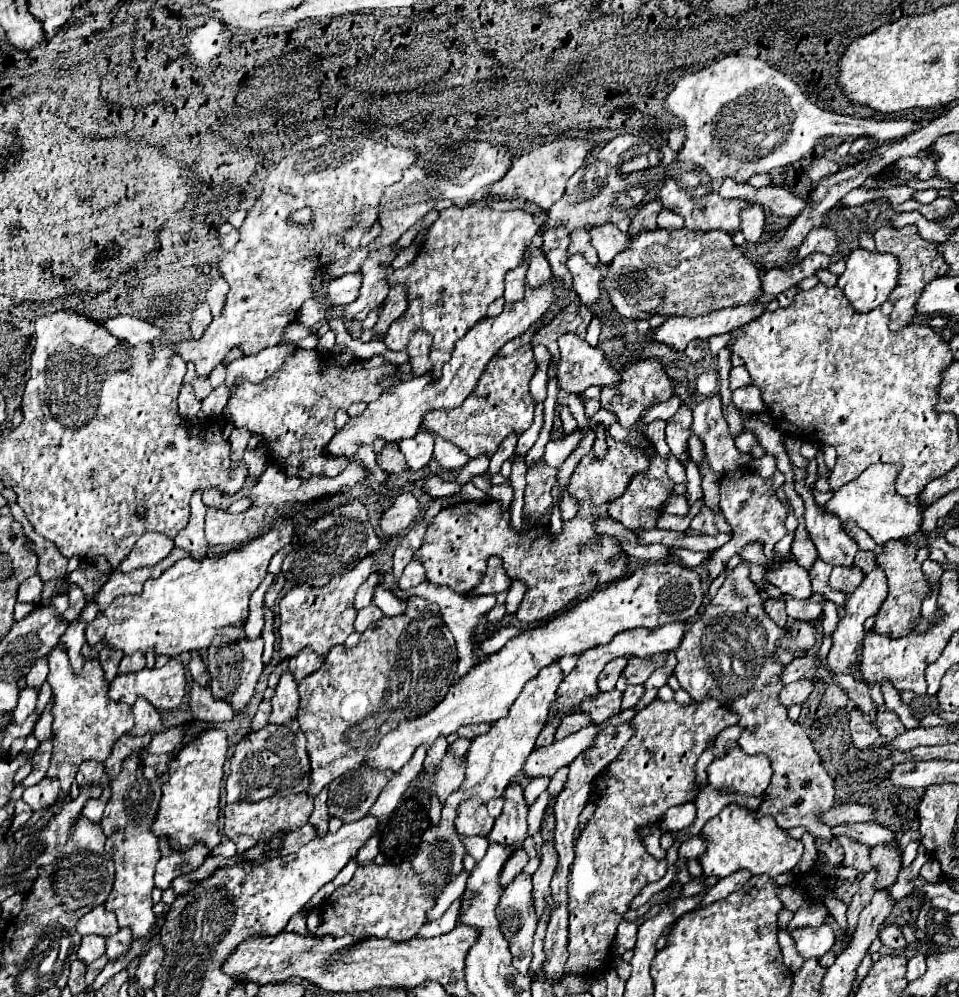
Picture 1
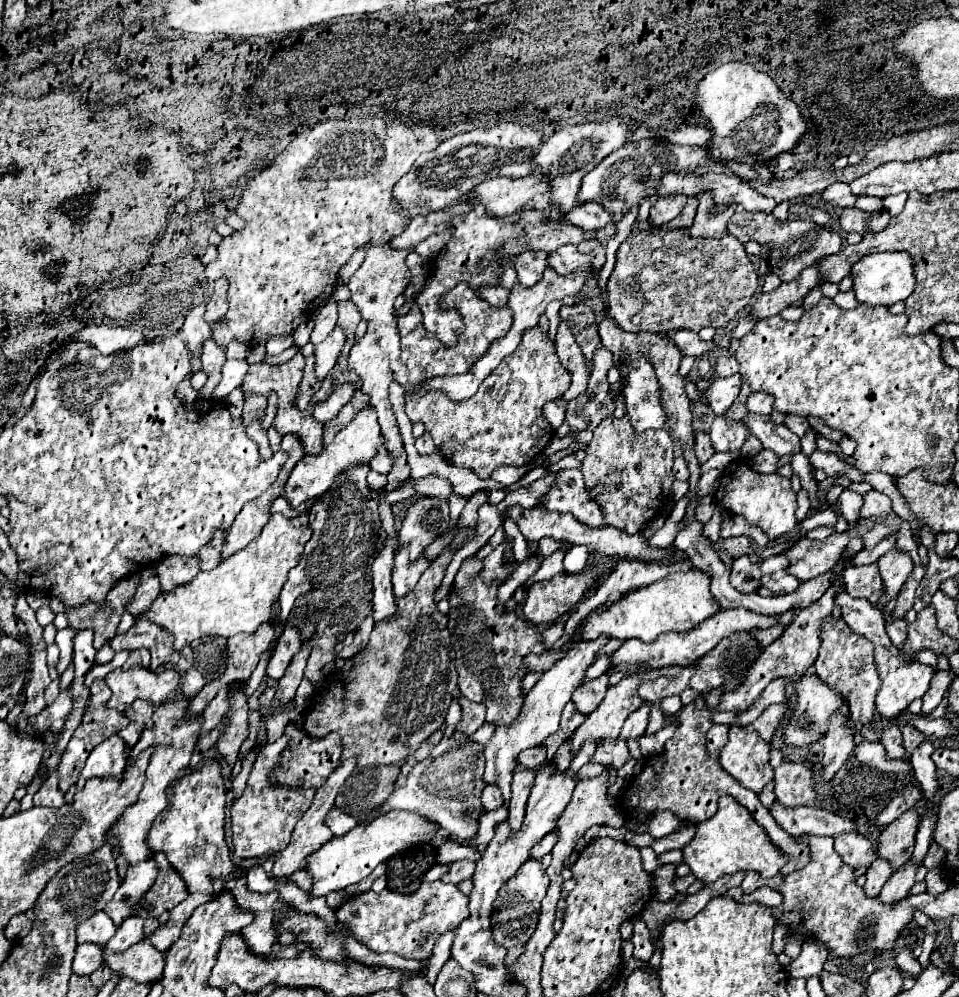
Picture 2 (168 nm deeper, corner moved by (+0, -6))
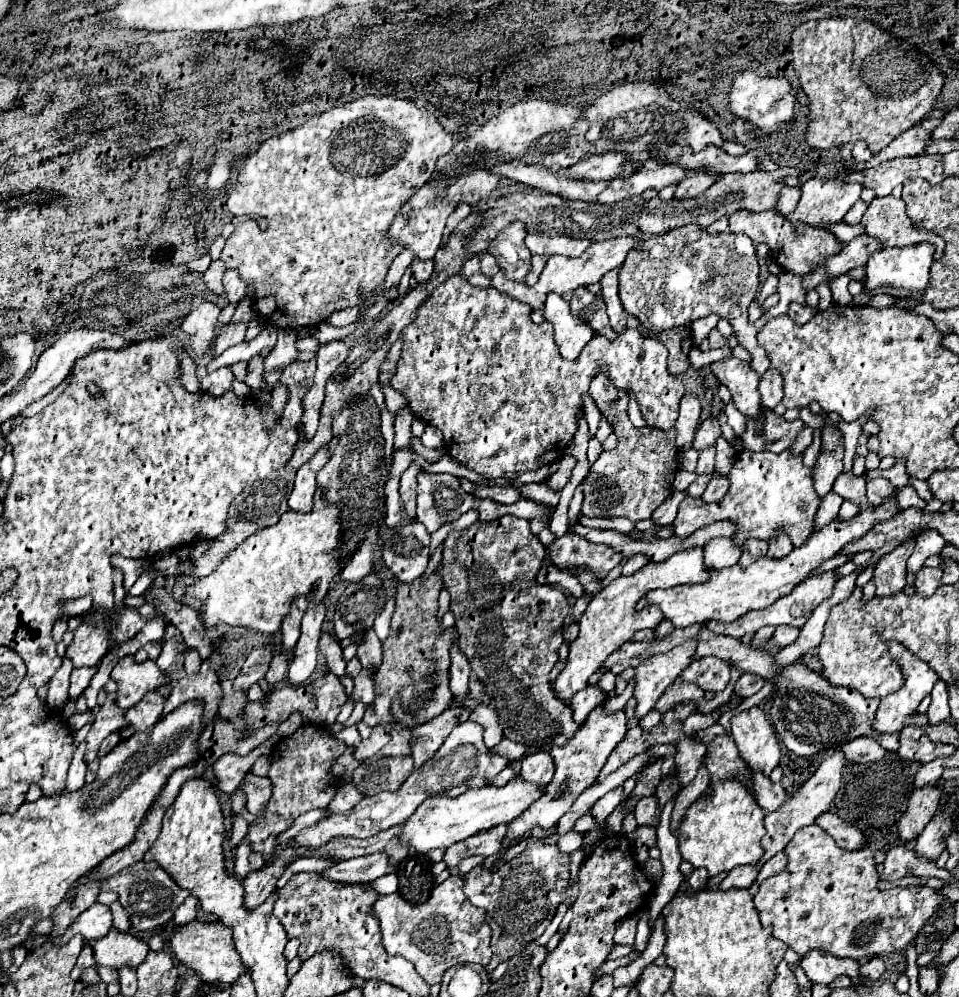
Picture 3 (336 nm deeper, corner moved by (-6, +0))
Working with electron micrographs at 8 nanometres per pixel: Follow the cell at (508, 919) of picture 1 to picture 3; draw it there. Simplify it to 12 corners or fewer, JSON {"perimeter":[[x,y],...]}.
{"perimeter":[[530,844],[464,894],[492,928],[488,974],[538,938],[568,886],[568,854]]}

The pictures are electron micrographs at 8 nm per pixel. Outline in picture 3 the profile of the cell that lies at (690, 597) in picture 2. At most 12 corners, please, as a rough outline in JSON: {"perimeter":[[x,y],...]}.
{"perimeter":[[892,496],[830,522],[786,558],[712,568],[708,582],[650,590],[674,628],[734,622],[788,594],[900,508]]}

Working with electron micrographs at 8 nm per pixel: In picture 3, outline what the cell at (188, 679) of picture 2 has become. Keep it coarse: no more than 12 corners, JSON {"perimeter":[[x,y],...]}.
{"perimeter":[[186,650],[184,670],[196,674],[202,658],[196,650]]}

